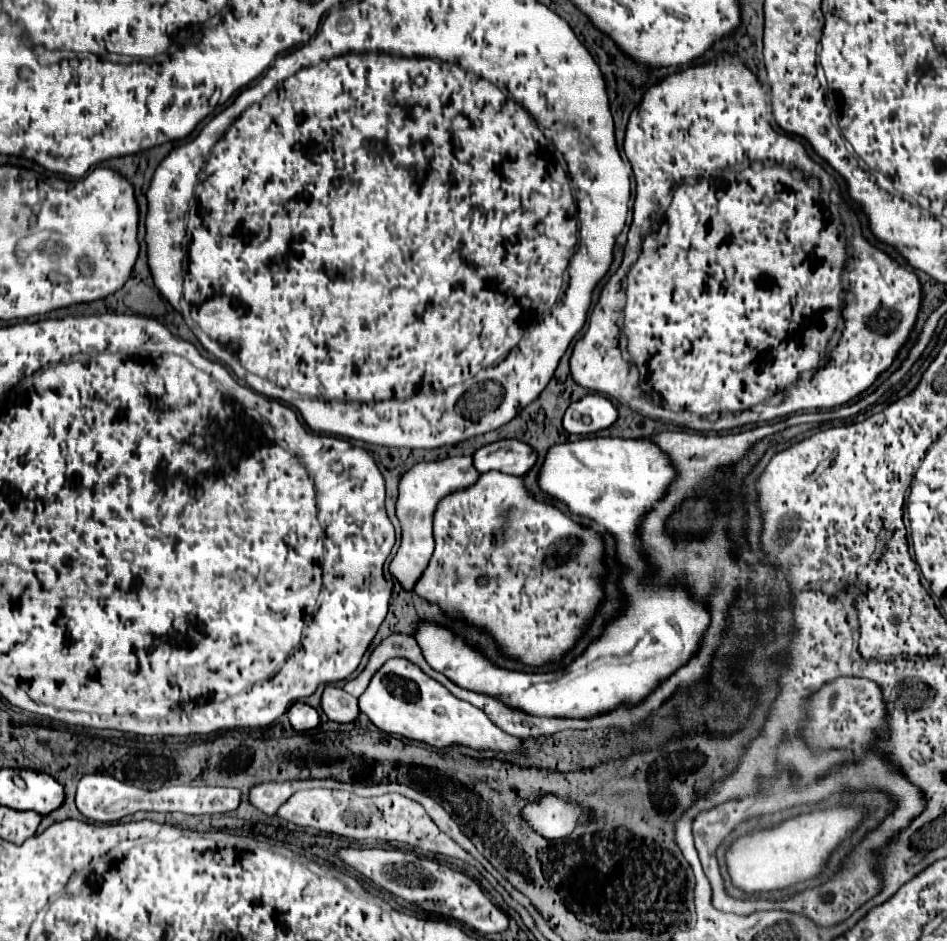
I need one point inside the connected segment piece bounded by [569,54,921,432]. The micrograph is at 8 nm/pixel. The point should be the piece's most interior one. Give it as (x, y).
(736, 294)

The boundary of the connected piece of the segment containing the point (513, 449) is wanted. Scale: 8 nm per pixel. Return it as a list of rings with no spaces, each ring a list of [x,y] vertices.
[[[499,440],[479,448],[473,454],[473,466],[477,472],[505,472],[505,474],[525,474],[537,460],[537,454],[531,446],[519,440]]]

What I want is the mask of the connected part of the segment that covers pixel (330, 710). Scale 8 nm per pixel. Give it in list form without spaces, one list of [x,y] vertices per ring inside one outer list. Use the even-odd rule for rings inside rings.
[[[325,686],[323,696],[321,696],[321,710],[327,714],[329,720],[341,722],[341,724],[353,722],[359,714],[357,698],[349,696],[347,692],[335,686]]]

